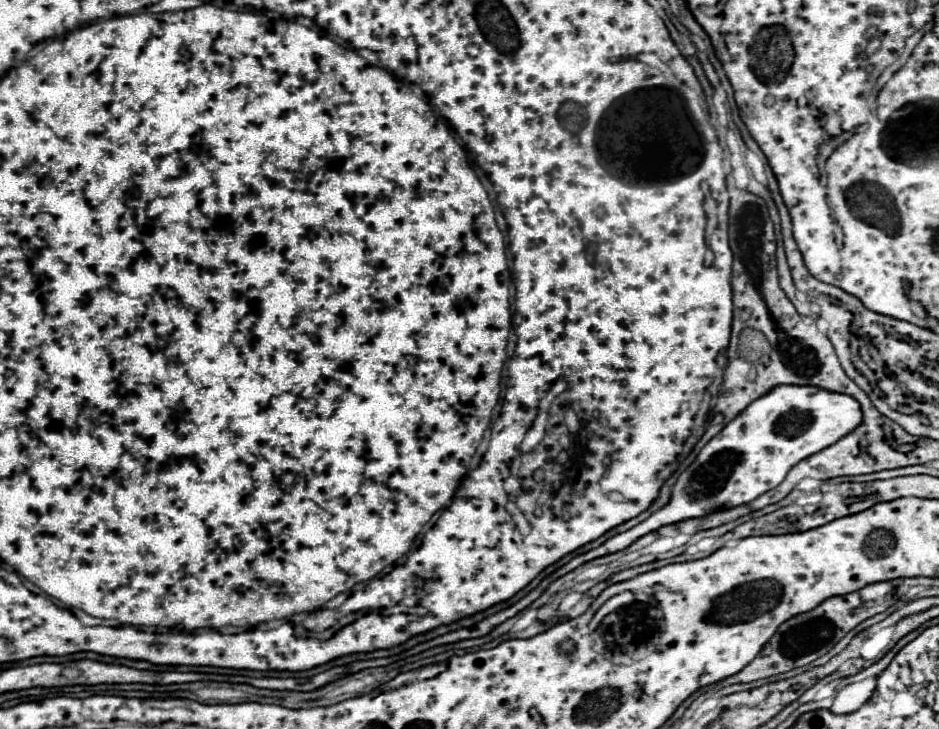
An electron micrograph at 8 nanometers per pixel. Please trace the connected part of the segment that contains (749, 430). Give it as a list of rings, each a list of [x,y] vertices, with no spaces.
[[[775,386],[769,390],[765,396],[753,400],[735,420],[731,420],[715,438],[711,438],[695,462],[677,478],[677,484],[673,486],[671,500],[667,506],[651,514],[647,520],[637,524],[635,528],[617,534],[609,538],[605,544],[601,544],[595,550],[589,550],[585,554],[579,554],[571,558],[565,566],[555,570],[551,576],[547,576],[535,590],[531,590],[527,596],[523,596],[517,604],[481,620],[475,628],[461,628],[455,632],[449,632],[445,636],[435,638],[429,648],[433,646],[443,646],[443,644],[453,644],[459,640],[467,638],[481,638],[487,636],[493,628],[503,624],[505,620],[513,618],[521,610],[525,610],[533,600],[541,596],[541,592],[557,578],[565,576],[567,572],[579,568],[581,564],[625,550],[629,544],[633,544],[637,538],[655,532],[661,526],[675,524],[687,518],[701,518],[713,510],[719,508],[735,508],[741,504],[747,504],[755,500],[757,496],[773,490],[783,482],[787,472],[807,456],[835,444],[843,436],[851,434],[857,426],[863,422],[863,412],[861,406],[855,398],[839,392],[829,392],[817,386]]]

